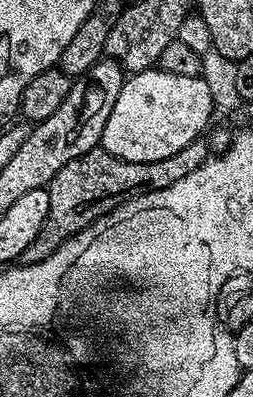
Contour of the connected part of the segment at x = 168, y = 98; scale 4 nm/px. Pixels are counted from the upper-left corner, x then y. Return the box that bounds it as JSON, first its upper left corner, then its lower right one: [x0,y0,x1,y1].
[101,67,214,163]

